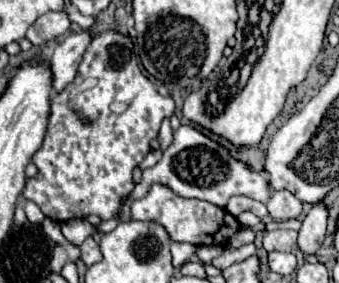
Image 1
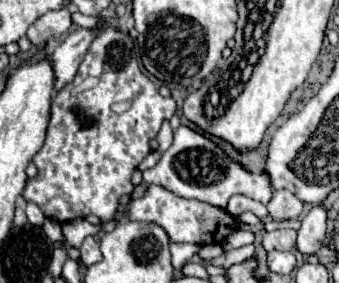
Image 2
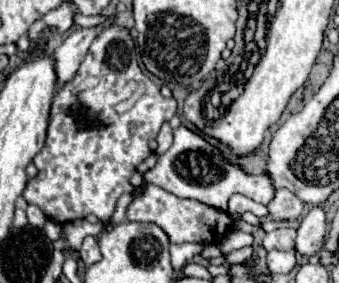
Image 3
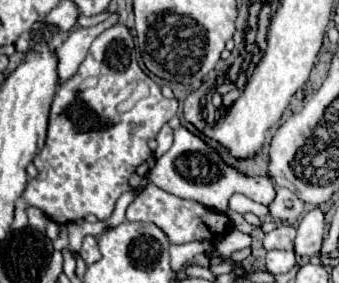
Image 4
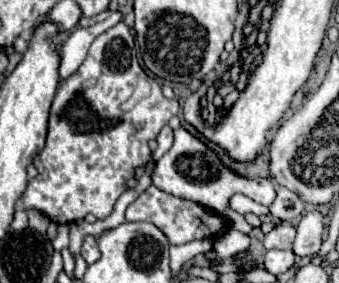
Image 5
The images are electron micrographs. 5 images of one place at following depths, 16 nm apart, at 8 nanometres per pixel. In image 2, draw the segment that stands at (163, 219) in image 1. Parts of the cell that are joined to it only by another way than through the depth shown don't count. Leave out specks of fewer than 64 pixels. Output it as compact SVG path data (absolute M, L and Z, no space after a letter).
M150 184L142 198L132 200L128 208L128 220L138 222L154 222L160 224L172 242L196 242L196 244L220 244L222 238L230 236L236 230L236 222L230 214L222 212L220 208L212 208L200 200L186 200L180 198L166 188Z

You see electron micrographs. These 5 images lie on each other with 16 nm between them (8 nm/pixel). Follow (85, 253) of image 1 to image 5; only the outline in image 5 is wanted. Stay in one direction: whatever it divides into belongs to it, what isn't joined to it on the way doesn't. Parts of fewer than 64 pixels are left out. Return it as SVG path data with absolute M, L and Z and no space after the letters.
M86 236L84 238L84 244L82 244L82 258L92 264L100 258L100 250L98 250L98 244L96 244L96 238L94 236Z

